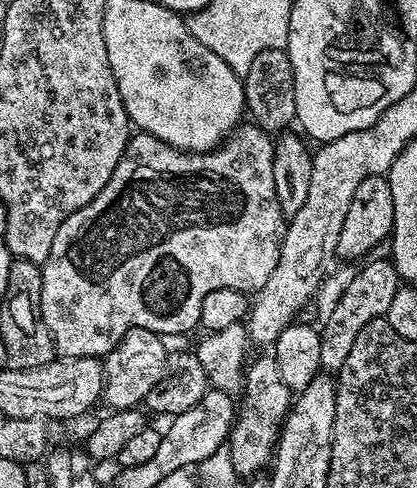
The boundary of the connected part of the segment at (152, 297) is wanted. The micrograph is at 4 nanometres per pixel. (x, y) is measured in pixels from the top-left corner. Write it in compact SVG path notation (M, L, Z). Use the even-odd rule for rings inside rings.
M252 122L237 127L219 148L211 152L183 152L180 148L154 138L149 132L137 131L129 139L118 166L114 166L114 174L110 174L110 182L102 186L100 193L91 202L74 214L70 214L70 218L66 218L62 226L58 226L54 246L50 246L50 258L46 258L42 265L40 318L46 330L50 330L57 353L69 360L83 356L104 358L118 346L120 339L132 327L140 327L164 338L188 334L192 327L195 329L199 325L202 298L206 298L210 290L229 288L245 294L255 294L262 286L266 286L266 278L270 278L270 274L274 274L274 266L278 266L286 227L286 217L278 202L278 194L274 186L273 147L273 137Z

